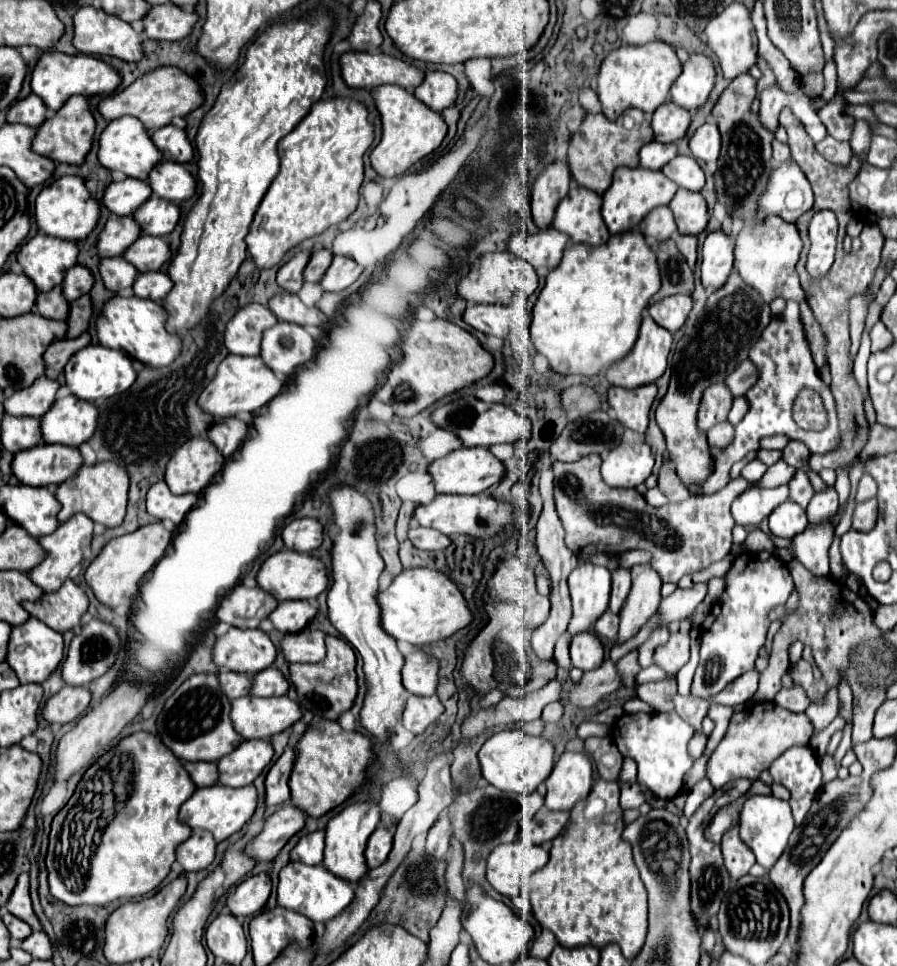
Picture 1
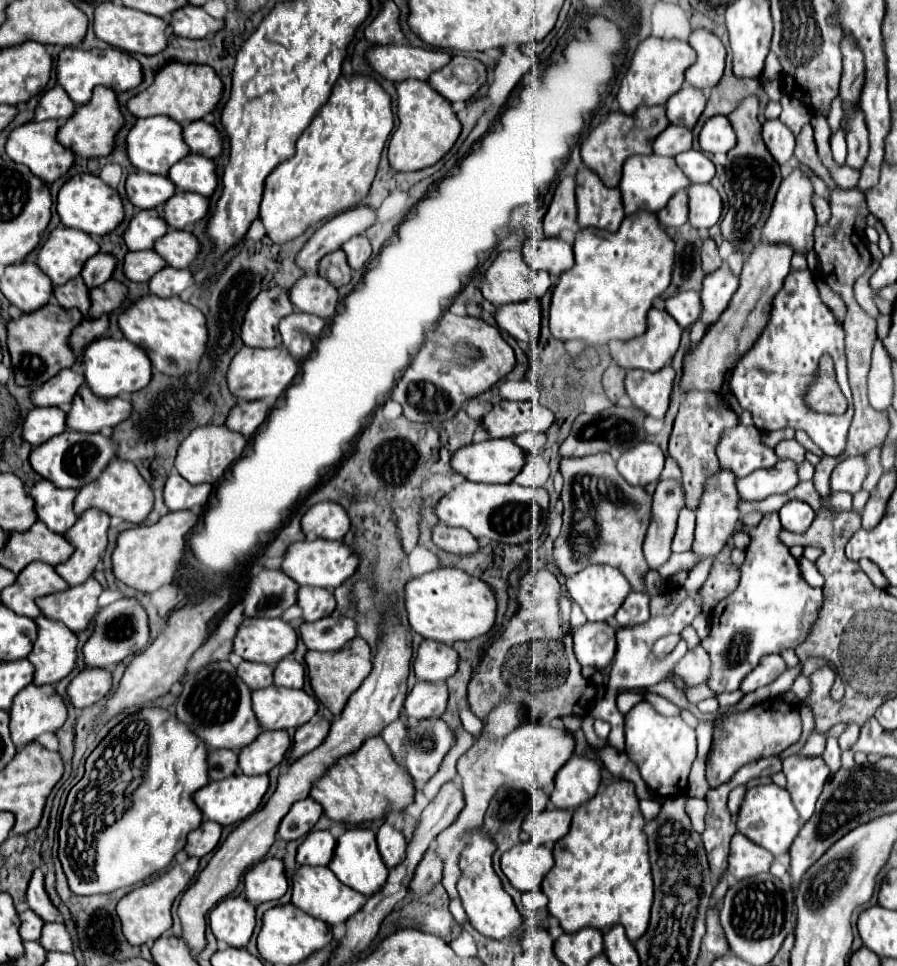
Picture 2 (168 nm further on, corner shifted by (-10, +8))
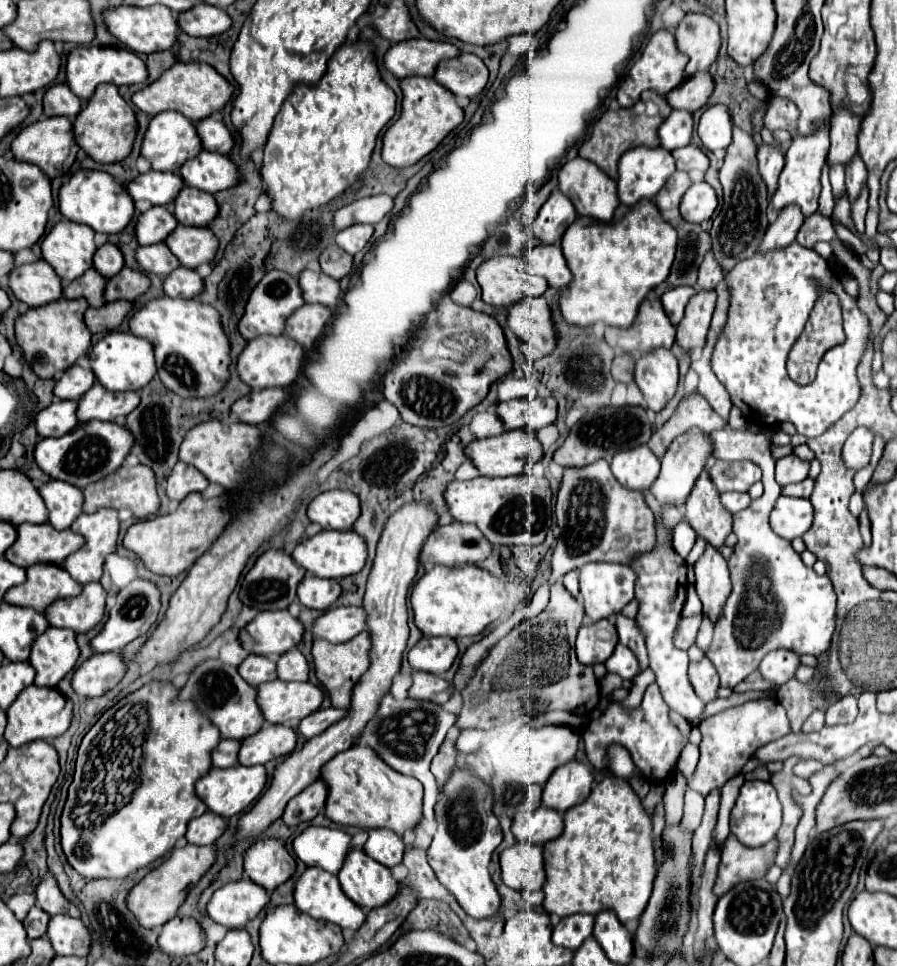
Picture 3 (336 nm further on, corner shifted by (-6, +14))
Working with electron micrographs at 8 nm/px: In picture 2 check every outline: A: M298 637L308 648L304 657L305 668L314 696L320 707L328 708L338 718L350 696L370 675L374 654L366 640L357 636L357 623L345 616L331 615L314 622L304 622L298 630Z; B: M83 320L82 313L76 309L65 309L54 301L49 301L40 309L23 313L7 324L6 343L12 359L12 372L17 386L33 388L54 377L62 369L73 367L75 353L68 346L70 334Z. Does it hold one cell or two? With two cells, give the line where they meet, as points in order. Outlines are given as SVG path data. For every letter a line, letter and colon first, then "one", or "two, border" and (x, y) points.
A: two, border (357, 636), (354, 636), (335, 650), (308, 650)
B: one

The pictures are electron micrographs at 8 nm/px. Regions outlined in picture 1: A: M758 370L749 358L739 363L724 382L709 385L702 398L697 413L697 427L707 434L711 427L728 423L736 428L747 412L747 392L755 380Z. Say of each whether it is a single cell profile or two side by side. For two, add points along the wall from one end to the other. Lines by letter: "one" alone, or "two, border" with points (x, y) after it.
A: two, border (722, 382), (732, 396), (731, 407), (726, 417), (727, 421)

